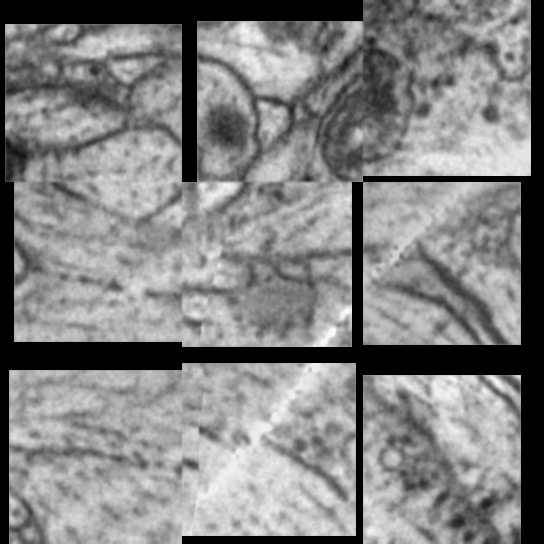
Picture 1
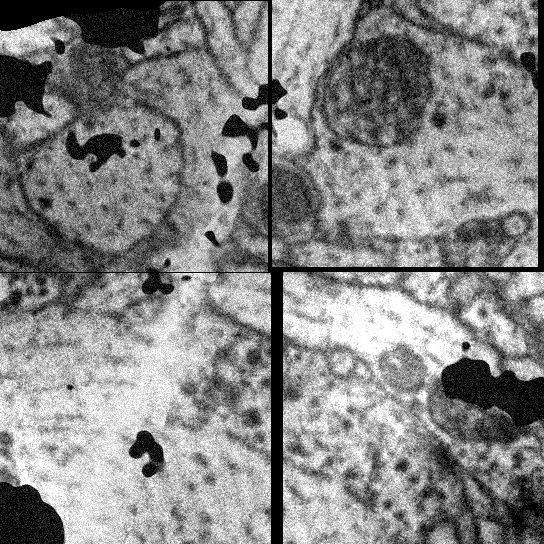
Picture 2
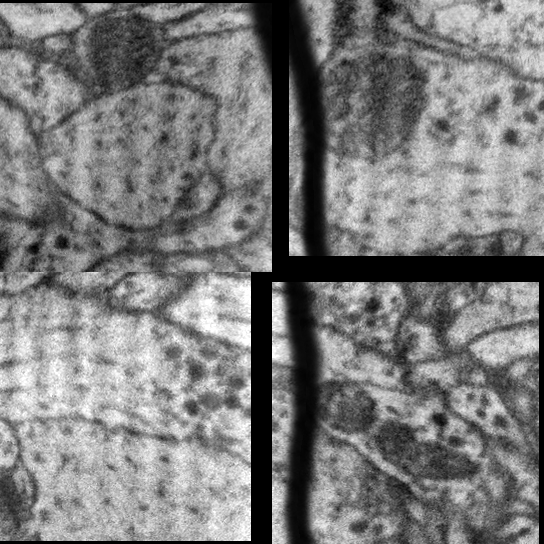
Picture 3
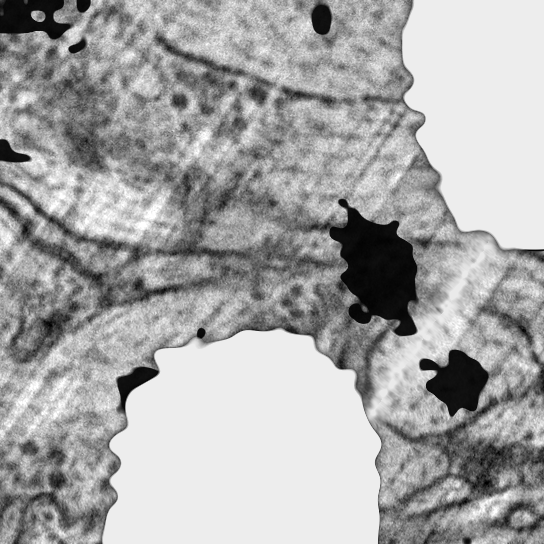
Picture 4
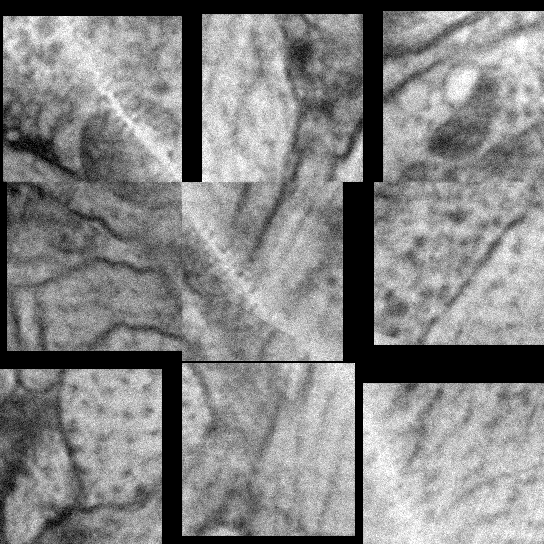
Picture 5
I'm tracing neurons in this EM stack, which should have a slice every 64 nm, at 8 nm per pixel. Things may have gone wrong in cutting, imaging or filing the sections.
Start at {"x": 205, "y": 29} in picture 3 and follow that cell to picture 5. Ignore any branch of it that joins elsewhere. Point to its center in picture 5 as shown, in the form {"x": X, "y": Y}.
{"x": 4, "y": 381}

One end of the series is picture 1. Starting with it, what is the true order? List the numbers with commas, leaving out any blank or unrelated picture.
1, 4, 5, 2, 3

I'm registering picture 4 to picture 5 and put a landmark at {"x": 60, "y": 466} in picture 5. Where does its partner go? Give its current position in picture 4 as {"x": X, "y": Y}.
{"x": 511, "y": 407}

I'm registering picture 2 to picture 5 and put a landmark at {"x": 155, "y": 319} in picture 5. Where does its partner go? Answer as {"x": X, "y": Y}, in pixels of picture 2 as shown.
{"x": 194, "y": 164}

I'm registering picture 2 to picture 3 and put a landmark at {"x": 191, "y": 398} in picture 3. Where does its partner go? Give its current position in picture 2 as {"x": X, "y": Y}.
{"x": 200, "y": 380}

